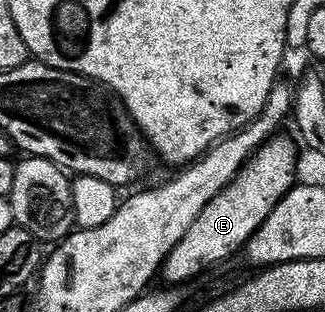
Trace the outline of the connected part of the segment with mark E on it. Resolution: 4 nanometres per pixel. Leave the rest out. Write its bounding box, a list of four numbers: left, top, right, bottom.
[161,134,299,286]

